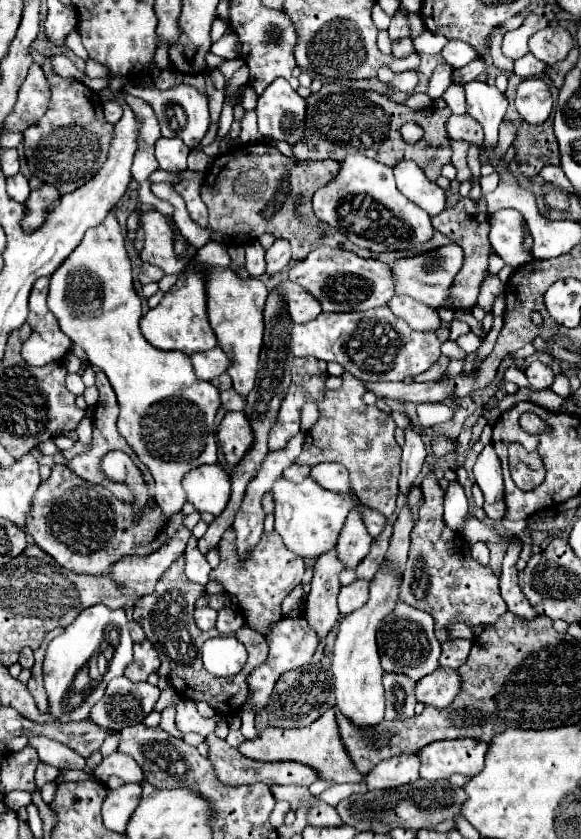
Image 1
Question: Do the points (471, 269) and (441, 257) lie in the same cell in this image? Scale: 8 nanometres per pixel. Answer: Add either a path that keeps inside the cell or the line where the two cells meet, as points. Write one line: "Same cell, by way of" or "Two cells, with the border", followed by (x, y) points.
Two cells, with the border (448, 306), (449, 299), (451, 299), (453, 279), (461, 270), (463, 264), (463, 250), (459, 249), (457, 244), (451, 243)

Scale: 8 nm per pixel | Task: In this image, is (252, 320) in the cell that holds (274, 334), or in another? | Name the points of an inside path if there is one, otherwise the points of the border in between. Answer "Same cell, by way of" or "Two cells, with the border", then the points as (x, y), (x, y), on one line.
Two cells, with the border (246, 399), (256, 383), (259, 355), (263, 346), (263, 333), (265, 330), (263, 311), (269, 292)

